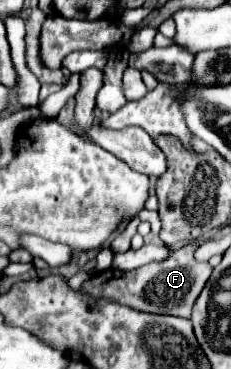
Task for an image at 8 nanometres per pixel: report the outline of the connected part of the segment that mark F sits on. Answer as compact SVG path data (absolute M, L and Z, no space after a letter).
M187 243L179 251L171 251L167 259L163 261L153 261L149 265L143 265L133 271L117 271L117 269L107 269L101 273L95 273L81 289L85 293L91 293L93 299L107 297L109 301L117 301L121 305L127 305L137 311L145 313L159 313L159 315L175 315L175 317L191 317L191 309L205 287L207 279L211 277L213 267L209 263L199 263L195 259L199 243Z

